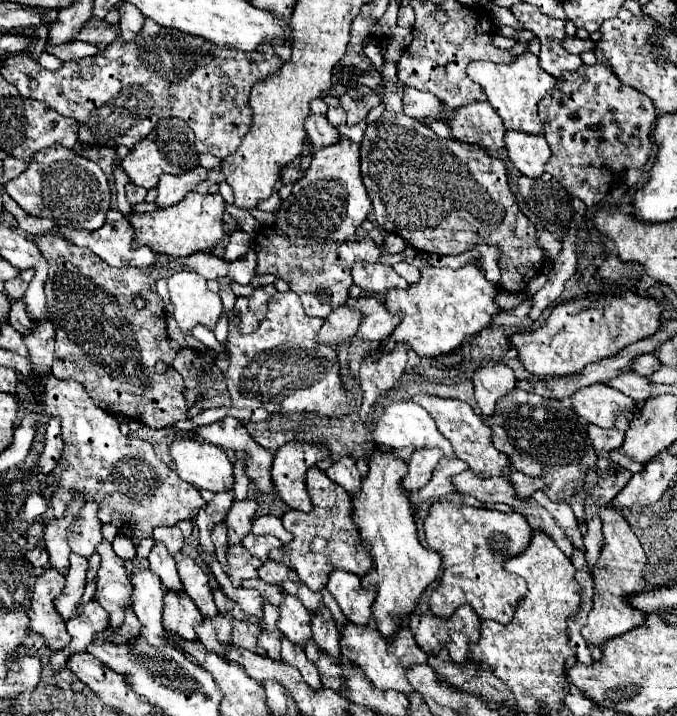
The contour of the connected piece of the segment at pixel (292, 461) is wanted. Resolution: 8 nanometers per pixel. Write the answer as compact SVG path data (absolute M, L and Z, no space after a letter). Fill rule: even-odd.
M289 442L275 454L271 478L281 500L289 504L293 510L313 510L313 502L305 486L305 476L307 470L313 468L319 460L329 460L329 450L325 446L301 442Z

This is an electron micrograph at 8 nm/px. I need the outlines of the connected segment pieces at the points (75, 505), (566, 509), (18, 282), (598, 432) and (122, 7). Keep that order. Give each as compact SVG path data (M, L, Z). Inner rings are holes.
M75 494L75 498L71 500L65 518L61 520L49 520L45 526L45 544L47 544L47 552L49 552L49 562L51 568L65 574L69 570L69 524L75 522L75 518L79 518L79 506L83 504L83 496Z
M535 492L535 494L533 494L533 500L537 500L537 502L555 518L557 526L567 534L567 538L569 538L577 548L585 550L585 548L583 548L581 530L579 530L579 526L577 526L577 520L575 520L575 516L573 516L573 510L571 510L571 506L569 506L567 502L553 502L553 500L549 500L543 492Z
M21 270L17 278L13 278L13 280L9 280L9 282L5 284L5 290L7 290L7 296L9 296L11 300L17 300L17 298L23 298L23 294L25 294L25 290L27 290L27 286L29 286L31 278L33 278L31 270Z
M626 416L617 418L613 428L599 428L599 426L587 426L587 434L591 444L599 454L605 450L610 452L620 448L625 438L625 432L629 427L629 421Z
M121 2L121 4L119 4L119 12L121 12L121 20L119 20L121 38L123 38L125 42L131 42L131 40L135 40L135 38L141 34L145 16L143 16L135 6L131 6L131 4L127 4L127 2Z

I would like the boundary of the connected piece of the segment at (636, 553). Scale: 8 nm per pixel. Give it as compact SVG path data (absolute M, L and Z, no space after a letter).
M599 508L599 516L603 520L603 552L593 568L593 580L595 580L595 596L593 596L593 608L587 616L587 624L581 628L581 636L587 644L603 648L607 640L615 636L623 636L635 626L641 626L645 622L645 614L639 610L633 610L629 604L629 596L645 592L645 578L643 568L647 566L647 554L641 548L637 536L629 528L627 520L611 510L611 508Z

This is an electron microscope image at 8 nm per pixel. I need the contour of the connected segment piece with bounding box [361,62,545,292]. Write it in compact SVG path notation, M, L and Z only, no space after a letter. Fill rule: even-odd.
M383 64L383 102L385 112L377 122L367 126L361 142L361 176L373 202L377 228L399 234L413 248L439 256L457 256L461 248L473 244L493 244L501 250L499 288L507 292L525 292L527 284L539 274L545 262L545 252L537 242L533 222L519 210L515 194L509 186L509 174L503 160L489 156L481 146L463 144L459 140L443 140L431 128L411 120L403 112L403 84L397 78L397 64Z

